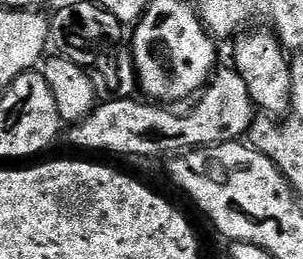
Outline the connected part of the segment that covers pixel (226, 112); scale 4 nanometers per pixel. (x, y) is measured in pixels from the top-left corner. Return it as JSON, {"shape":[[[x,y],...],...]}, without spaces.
{"shape":[[[233,70],[215,71],[212,83],[201,93],[198,108],[191,110],[187,116],[174,112],[173,107],[163,106],[157,102],[147,102],[142,98],[108,101],[99,103],[78,124],[69,125],[70,144],[74,148],[83,148],[86,152],[115,152],[118,156],[166,156],[189,152],[192,148],[209,148],[212,144],[232,144],[241,141],[249,133],[250,125],[256,119],[256,109],[244,86],[244,78]]]}

